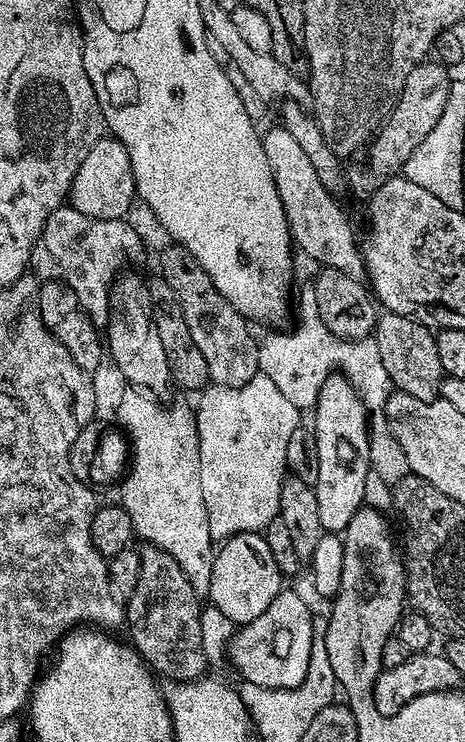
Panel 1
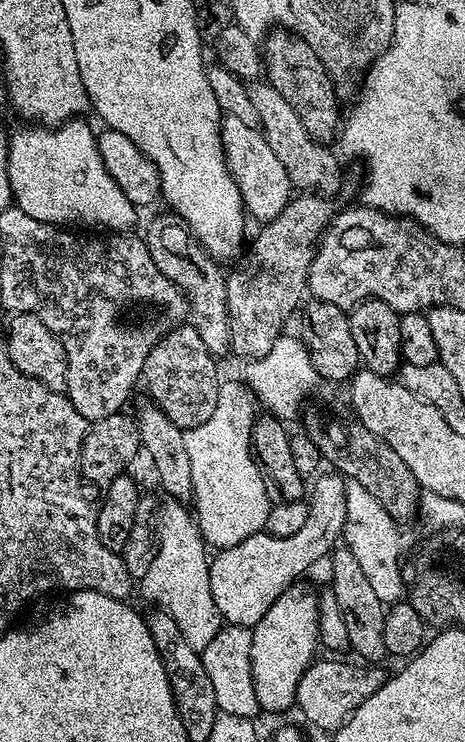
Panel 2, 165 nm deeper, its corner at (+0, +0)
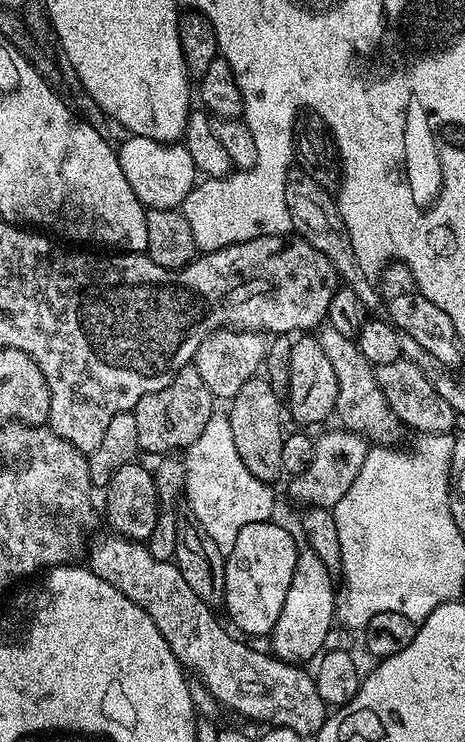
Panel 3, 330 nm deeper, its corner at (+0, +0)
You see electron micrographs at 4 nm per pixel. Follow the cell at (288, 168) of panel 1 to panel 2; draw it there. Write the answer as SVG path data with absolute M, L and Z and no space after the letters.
M224 116L220 122L220 137L224 161L242 194L245 213L261 225L266 225L287 206L294 189L282 162L278 162L274 150L270 150L270 142L266 142L263 132L257 126L246 126L239 118Z

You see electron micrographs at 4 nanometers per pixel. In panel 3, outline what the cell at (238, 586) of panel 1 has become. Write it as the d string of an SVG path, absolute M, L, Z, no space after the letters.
M263 520L262 522L250 522L250 526L242 526L242 530L238 530L238 538L234 538L234 546L226 553L224 562L224 603L222 608L223 611L228 611L229 618L245 632L243 635L248 638L256 635L271 636L274 630L274 622L278 622L278 614L282 614L282 605L286 603L286 590L290 590L290 578L294 578L294 562L296 561L298 545L296 545L295 538L282 525L276 523L272 520Z

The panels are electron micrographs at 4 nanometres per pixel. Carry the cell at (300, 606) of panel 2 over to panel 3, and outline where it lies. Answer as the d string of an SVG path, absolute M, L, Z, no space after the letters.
M311 550L297 551L294 562L294 578L290 578L290 590L286 590L286 603L282 605L282 614L274 622L272 631L271 655L286 664L307 665L307 660L315 661L325 651L324 643L332 632L336 620L336 598L338 588L332 585L334 573Z

